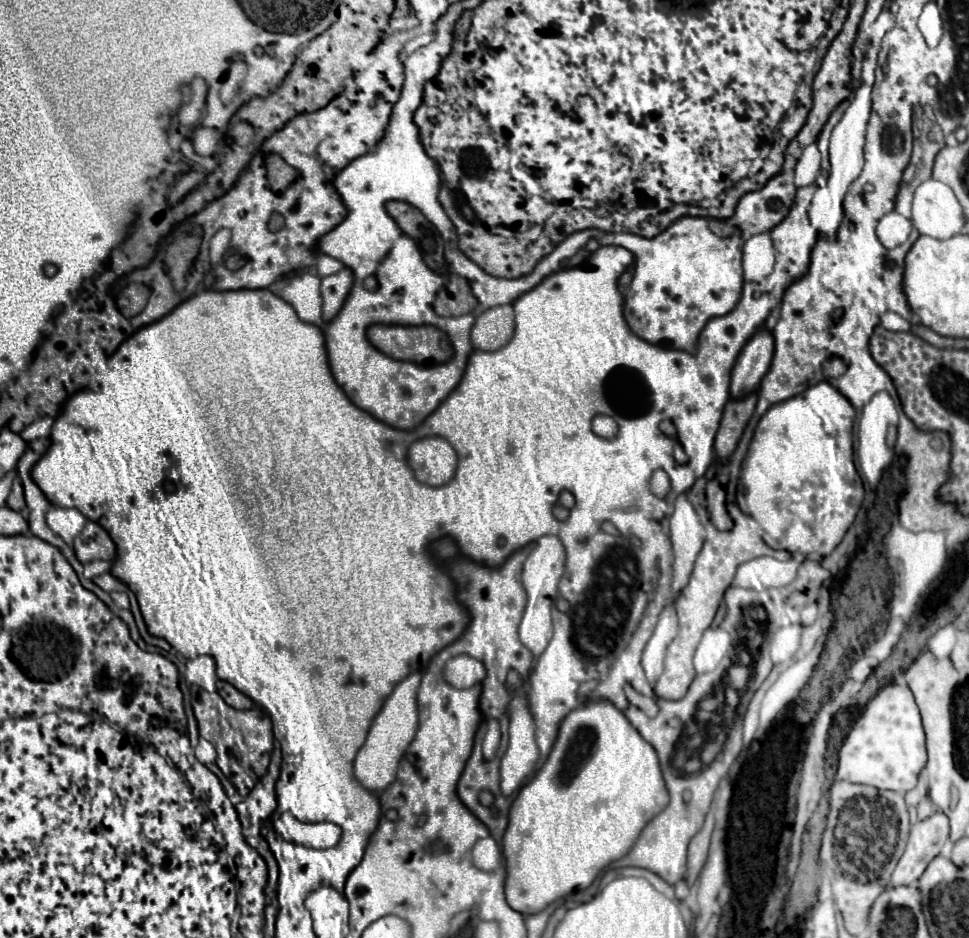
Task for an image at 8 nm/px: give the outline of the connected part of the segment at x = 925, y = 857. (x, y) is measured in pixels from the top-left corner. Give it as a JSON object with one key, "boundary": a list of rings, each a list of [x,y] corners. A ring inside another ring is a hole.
{"boundary":[[[942,812],[912,824],[906,850],[892,872],[892,886],[916,884],[926,866],[942,852],[944,844],[948,842],[948,832],[948,818]]]}

